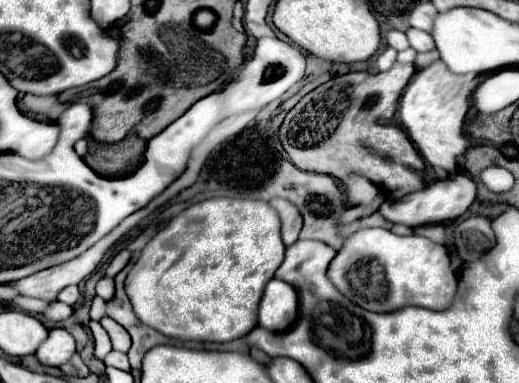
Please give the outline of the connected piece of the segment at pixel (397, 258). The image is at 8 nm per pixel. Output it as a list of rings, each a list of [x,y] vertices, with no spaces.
[[[387,229],[353,233],[331,261],[327,275],[345,297],[377,313],[391,313],[407,305],[445,311],[457,291],[457,275],[443,245],[419,235],[399,237]]]

